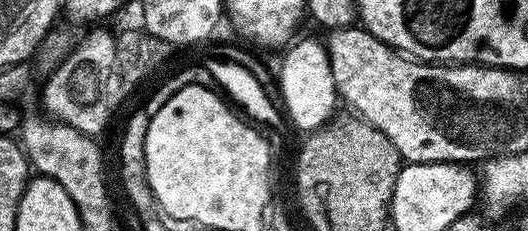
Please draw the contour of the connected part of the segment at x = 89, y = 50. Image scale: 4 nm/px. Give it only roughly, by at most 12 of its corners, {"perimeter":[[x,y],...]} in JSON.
{"perimeter":[[114,33],[74,43],[45,84],[54,120],[94,138],[121,92]]}

